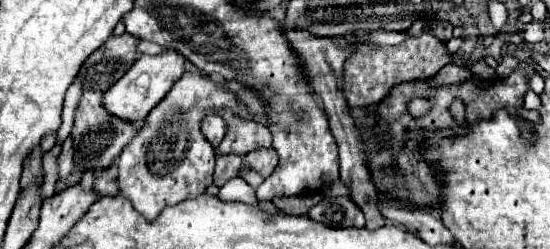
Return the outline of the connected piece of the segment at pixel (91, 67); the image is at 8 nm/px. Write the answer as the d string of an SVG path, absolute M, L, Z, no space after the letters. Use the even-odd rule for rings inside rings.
M132 34L122 36L110 36L100 50L88 56L88 60L82 64L76 80L82 84L84 90L100 90L106 92L118 78L122 78L134 60L138 40Z

